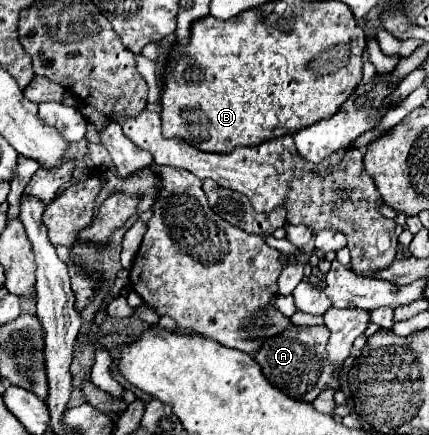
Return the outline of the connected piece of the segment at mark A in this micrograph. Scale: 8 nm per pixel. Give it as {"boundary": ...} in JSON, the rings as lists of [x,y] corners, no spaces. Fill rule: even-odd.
{"boundary":[[[296,326],[264,340],[260,350],[254,354],[254,360],[260,364],[262,374],[268,378],[272,386],[282,390],[290,398],[312,402],[326,386],[338,390],[338,376],[332,376],[332,366],[326,360],[324,352],[326,342],[328,342],[326,326]]]}

